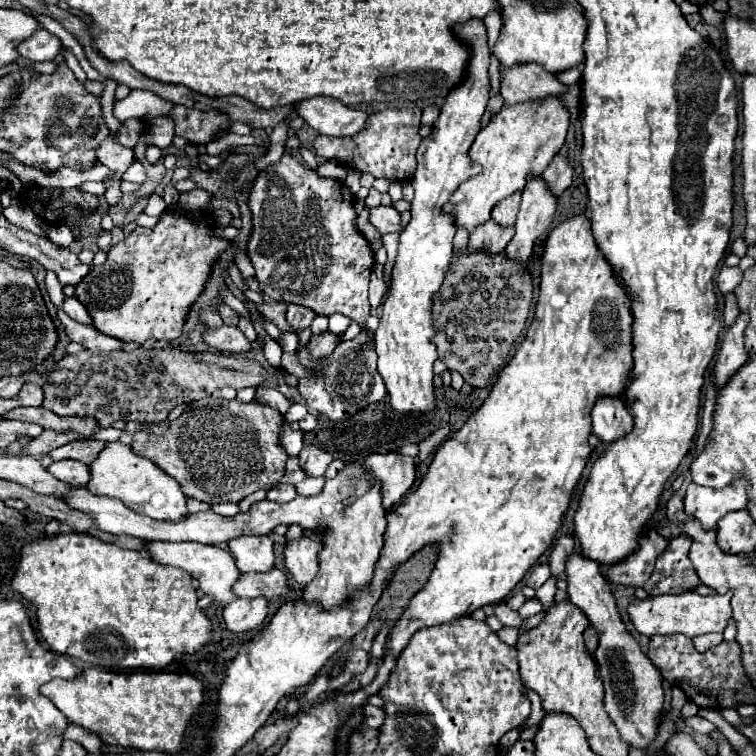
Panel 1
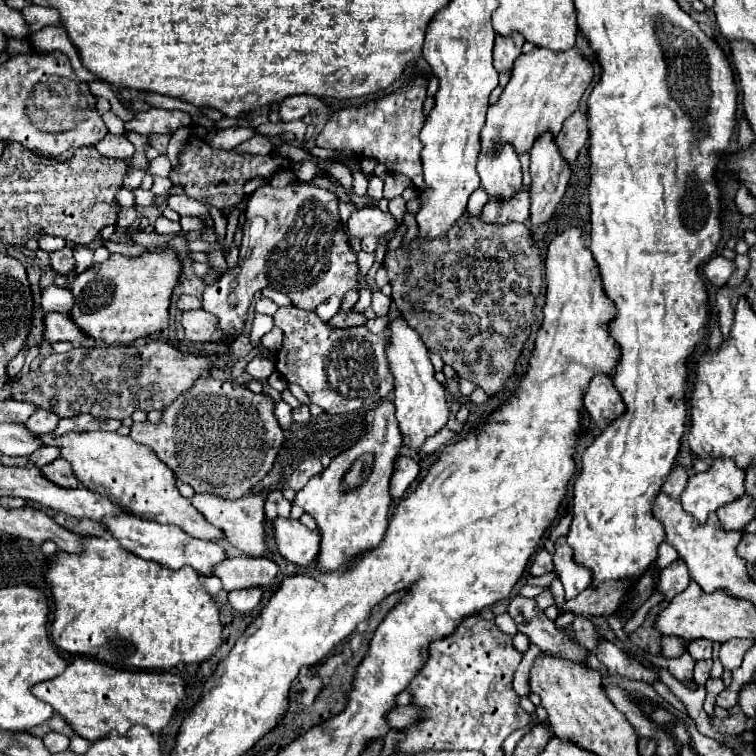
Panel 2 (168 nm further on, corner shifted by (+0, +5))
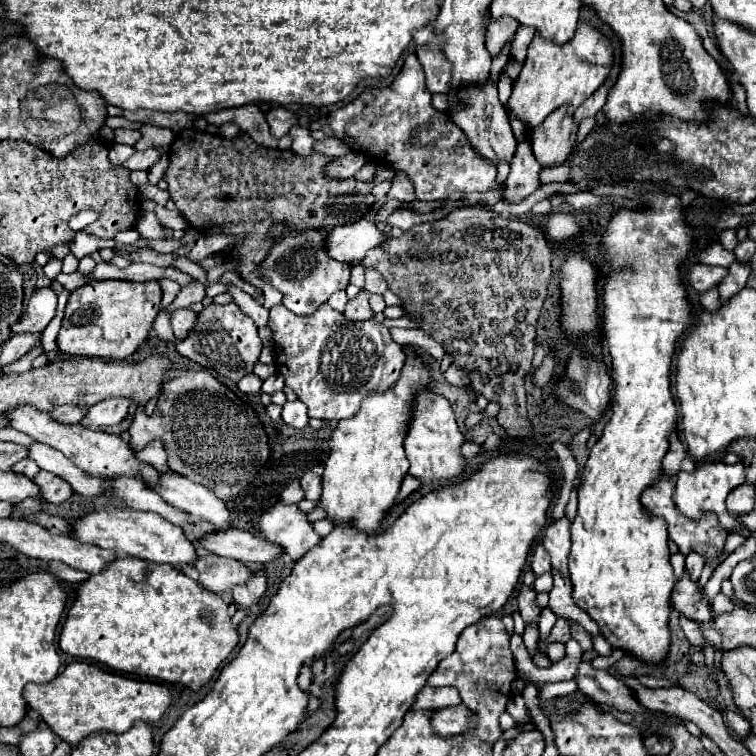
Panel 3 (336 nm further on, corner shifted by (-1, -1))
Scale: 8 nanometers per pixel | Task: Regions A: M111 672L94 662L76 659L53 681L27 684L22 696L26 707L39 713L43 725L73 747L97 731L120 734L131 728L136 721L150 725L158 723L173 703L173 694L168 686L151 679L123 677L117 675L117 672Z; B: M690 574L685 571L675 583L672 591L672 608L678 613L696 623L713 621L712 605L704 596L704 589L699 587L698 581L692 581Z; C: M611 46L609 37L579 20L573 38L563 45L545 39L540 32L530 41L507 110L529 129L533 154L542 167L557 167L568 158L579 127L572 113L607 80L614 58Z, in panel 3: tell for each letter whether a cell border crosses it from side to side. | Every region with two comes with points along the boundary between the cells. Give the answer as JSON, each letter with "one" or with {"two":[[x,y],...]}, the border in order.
{"A":"one","B":"one","C":{"two":[[571,114],[567,107],[562,104],[555,108],[539,124],[529,129]]}}

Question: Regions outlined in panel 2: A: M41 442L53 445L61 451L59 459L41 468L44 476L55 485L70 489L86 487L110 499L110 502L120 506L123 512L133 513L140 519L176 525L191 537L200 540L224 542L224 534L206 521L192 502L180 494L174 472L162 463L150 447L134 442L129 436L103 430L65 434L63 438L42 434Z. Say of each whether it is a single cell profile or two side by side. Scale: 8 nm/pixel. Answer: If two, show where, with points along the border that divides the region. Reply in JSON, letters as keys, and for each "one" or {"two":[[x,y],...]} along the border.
{"A":{"two":[[61,455],[69,463],[81,485]]}}

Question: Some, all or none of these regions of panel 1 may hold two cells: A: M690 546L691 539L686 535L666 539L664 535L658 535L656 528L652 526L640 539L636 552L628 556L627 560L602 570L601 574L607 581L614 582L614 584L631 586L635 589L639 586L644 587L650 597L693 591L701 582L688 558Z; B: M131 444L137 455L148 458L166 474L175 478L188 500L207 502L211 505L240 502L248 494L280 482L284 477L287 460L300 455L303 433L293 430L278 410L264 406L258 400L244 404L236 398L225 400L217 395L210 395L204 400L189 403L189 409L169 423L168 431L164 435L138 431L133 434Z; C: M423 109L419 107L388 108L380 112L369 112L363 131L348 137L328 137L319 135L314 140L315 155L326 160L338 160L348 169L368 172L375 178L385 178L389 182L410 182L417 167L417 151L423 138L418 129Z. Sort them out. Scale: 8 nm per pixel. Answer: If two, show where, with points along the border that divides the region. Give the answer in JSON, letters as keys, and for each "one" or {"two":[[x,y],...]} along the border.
{"A":{"two":[[669,539],[657,556],[653,570],[643,586]]},"B":{"two":[[283,419],[279,430],[278,442],[288,458]]},"C":"one"}

